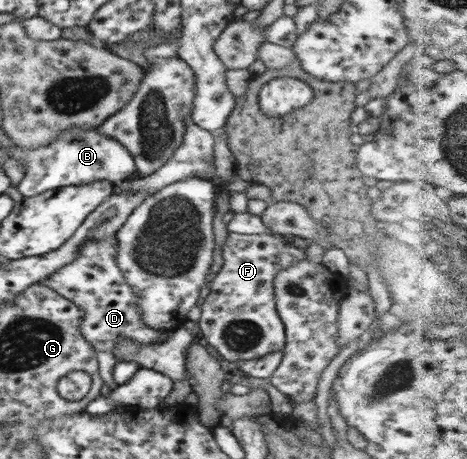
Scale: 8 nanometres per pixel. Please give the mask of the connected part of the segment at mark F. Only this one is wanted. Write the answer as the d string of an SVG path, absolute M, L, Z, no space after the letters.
M270 233L270 235L242 235L230 234L222 249L224 264L212 281L210 281L210 293L204 298L201 308L201 316L197 322L198 339L205 345L212 345L218 353L228 361L240 361L240 359L260 359L264 355L281 351L285 348L285 327L274 300L274 277L288 269L290 265L307 259L306 249L294 247L290 241L286 241L283 235Z

